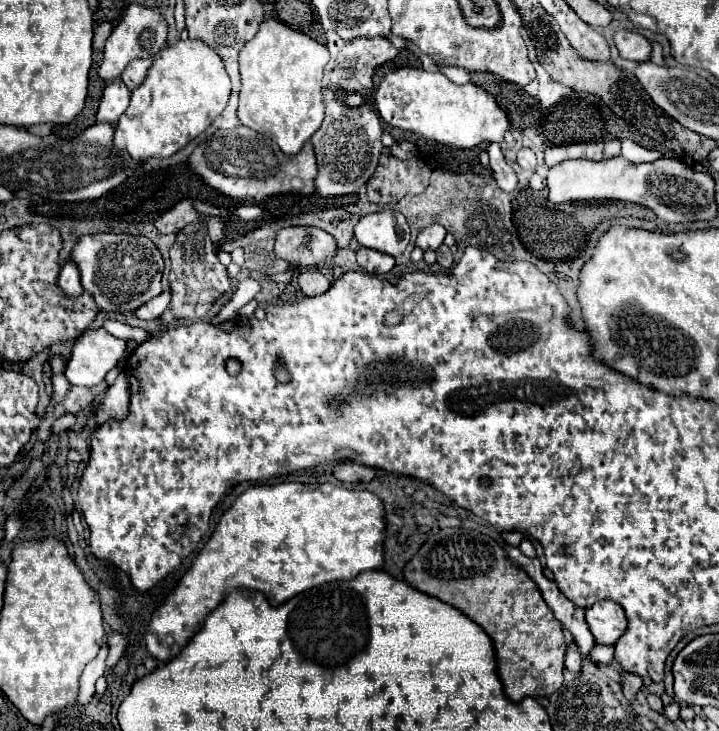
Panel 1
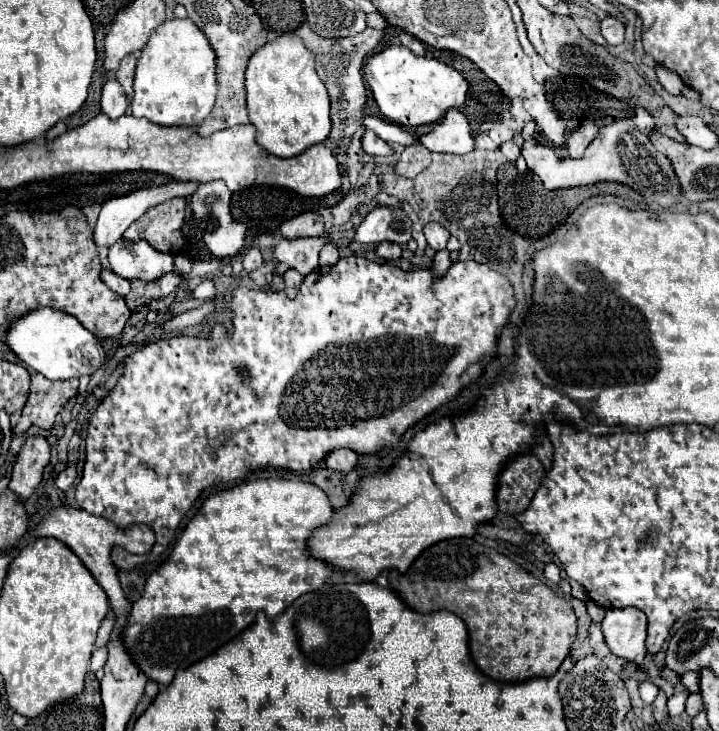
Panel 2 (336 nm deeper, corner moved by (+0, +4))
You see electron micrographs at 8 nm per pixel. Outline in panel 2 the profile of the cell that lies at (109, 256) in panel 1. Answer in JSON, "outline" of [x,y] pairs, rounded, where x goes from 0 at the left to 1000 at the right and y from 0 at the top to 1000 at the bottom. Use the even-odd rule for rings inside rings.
{"outline":[[[166,328],[152,339],[152,361],[160,375],[174,383],[218,383],[232,372],[243,369],[241,347],[218,345],[204,331],[179,334]]]}

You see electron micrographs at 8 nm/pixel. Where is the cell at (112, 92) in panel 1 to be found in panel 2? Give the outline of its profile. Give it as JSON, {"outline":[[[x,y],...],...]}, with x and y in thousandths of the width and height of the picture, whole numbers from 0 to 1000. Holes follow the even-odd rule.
{"outline":[[[152,109],[143,118],[143,129],[140,129],[140,150],[154,161],[166,161],[174,156],[177,150],[177,131],[168,120],[168,115],[163,109]]]}

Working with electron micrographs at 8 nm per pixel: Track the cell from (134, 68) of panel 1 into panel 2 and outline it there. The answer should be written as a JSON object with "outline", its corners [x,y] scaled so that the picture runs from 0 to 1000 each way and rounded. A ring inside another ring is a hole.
{"outline":[[[182,74],[182,77],[177,77],[177,79],[168,82],[168,90],[166,90],[166,96],[163,96],[163,109],[166,109],[166,115],[174,120],[174,129],[177,129],[177,131],[185,129],[188,88],[191,88],[191,79]]]}

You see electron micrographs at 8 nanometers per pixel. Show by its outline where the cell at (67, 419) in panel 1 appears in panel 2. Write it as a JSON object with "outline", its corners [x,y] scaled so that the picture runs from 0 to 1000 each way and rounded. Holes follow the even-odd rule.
{"outline":[[[38,596],[24,632],[18,637],[18,654],[13,668],[38,684],[60,654],[60,640],[68,635],[68,607],[63,596]]]}

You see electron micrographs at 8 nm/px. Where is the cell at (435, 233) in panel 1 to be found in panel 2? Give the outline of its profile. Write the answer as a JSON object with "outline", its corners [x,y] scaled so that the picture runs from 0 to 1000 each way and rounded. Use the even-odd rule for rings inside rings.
{"outline":[[[597,304],[588,309],[588,317],[591,317],[591,326],[594,326],[594,334],[602,339],[602,342],[616,342],[622,328],[624,328],[624,315],[619,315],[613,306],[608,304]]]}

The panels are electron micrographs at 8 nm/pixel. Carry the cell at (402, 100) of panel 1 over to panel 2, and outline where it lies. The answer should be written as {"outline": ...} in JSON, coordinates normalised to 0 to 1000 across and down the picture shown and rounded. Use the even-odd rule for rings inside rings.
{"outline":[[[541,63],[510,79],[505,88],[505,104],[530,156],[555,172],[608,167],[622,150],[641,148],[650,131],[650,109],[633,93],[605,79],[577,77],[563,63]]]}

